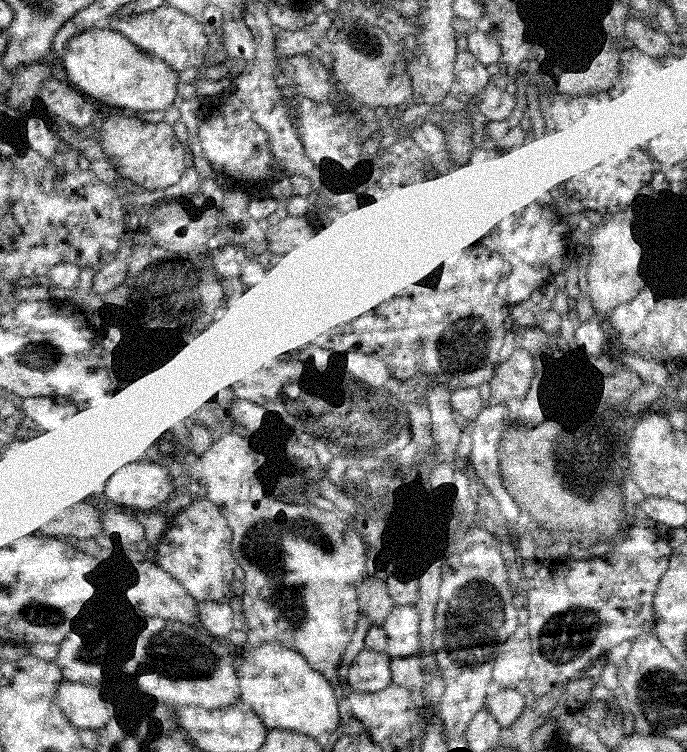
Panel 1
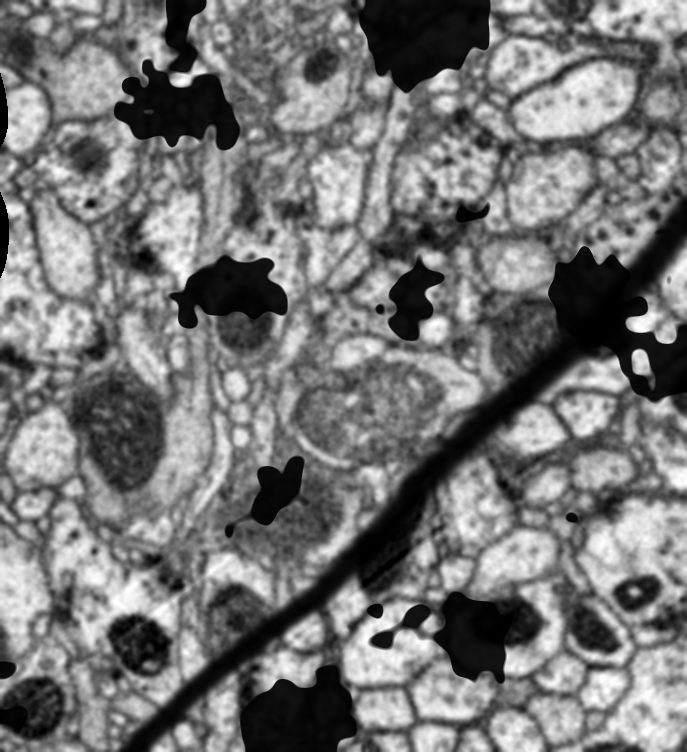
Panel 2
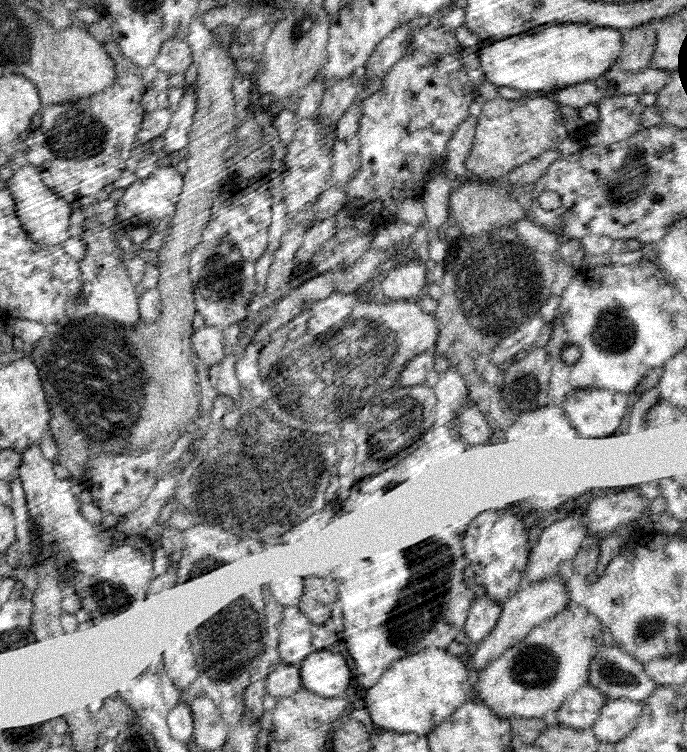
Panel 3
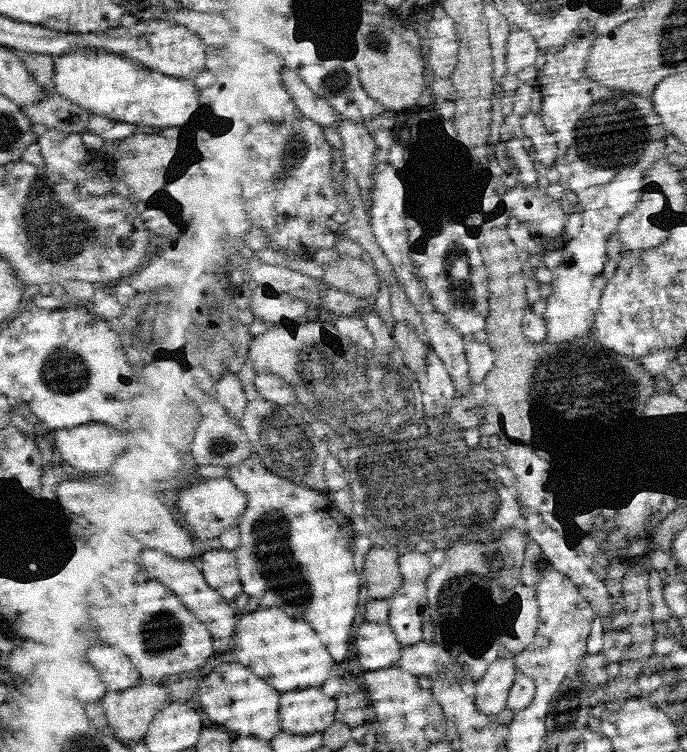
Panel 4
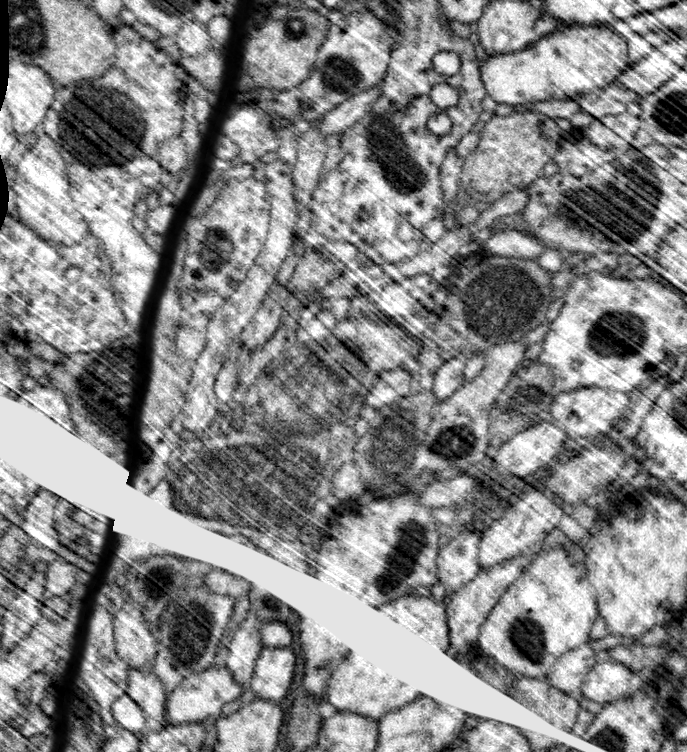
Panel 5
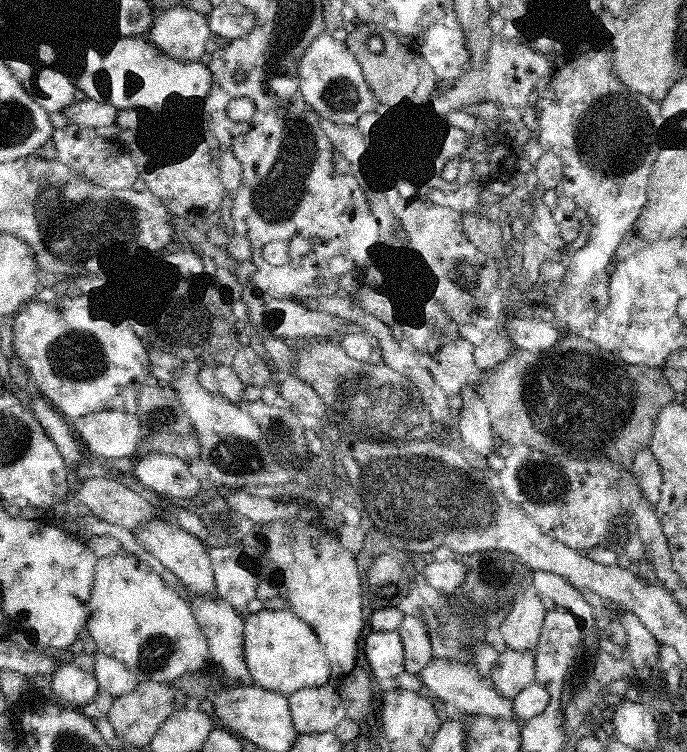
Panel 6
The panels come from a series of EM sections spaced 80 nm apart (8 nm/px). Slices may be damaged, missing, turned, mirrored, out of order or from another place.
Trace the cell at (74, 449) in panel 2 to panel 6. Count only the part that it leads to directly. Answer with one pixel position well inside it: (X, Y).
(685, 448)

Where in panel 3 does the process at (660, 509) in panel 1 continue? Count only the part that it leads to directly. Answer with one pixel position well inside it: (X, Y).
(2, 465)

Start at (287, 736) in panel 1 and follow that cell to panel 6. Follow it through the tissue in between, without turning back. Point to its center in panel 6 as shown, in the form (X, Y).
(319, 710)

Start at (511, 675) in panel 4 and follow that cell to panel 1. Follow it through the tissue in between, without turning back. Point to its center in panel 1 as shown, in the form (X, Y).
(483, 734)

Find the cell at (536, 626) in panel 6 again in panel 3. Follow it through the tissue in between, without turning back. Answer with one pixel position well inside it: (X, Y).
(177, 661)

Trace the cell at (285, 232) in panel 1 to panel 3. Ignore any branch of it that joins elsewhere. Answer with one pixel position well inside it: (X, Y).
(344, 246)

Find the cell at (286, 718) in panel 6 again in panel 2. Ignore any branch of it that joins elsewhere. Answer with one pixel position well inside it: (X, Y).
(446, 693)

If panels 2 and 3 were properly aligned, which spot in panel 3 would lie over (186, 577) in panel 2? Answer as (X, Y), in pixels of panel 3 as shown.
(163, 541)

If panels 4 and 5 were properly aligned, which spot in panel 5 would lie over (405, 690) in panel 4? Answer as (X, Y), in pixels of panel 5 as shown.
(250, 717)

